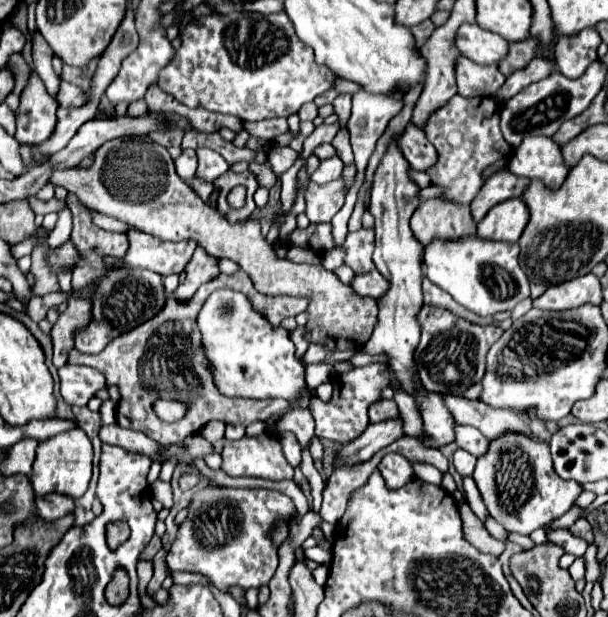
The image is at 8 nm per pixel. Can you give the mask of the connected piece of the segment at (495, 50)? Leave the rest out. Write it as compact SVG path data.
M463 23L455 33L455 47L459 53L475 63L499 63L507 55L507 41L481 29L477 23Z

